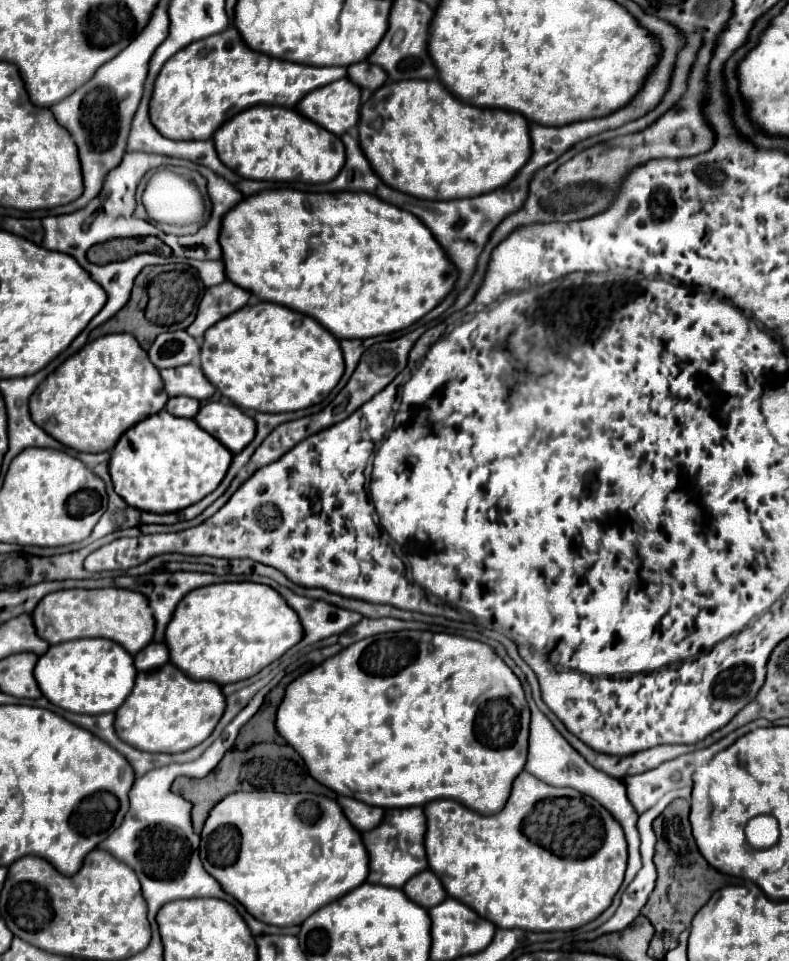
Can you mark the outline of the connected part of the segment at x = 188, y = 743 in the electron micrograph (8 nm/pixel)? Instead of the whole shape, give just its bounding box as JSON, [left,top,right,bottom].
[114,663,226,753]

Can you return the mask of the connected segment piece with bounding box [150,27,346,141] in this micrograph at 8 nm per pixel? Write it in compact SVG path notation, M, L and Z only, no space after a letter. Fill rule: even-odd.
M228 27L222 33L200 39L178 51L174 59L156 77L150 99L150 123L168 139L200 141L210 139L214 131L236 113L254 105L294 107L310 91L346 77L342 67L310 67L280 61L244 45L240 33Z

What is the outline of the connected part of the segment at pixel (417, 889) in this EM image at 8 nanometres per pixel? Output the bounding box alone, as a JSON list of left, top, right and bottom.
[404,871,446,909]

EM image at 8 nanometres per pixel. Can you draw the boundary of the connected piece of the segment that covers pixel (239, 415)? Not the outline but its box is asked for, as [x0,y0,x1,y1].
[194,403,256,453]

